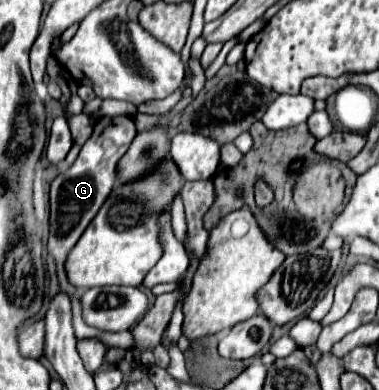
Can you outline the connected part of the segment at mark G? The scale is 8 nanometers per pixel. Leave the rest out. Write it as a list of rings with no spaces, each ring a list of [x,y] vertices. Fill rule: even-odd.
[[[127,115],[101,117],[95,123],[93,133],[87,139],[87,143],[81,147],[81,153],[75,159],[75,163],[67,171],[59,173],[53,179],[53,183],[51,183],[51,233],[49,233],[49,243],[47,243],[49,253],[57,261],[57,273],[59,273],[61,289],[67,291],[67,295],[71,297],[71,303],[73,303],[73,329],[75,329],[75,337],[77,339],[87,339],[87,337],[89,339],[101,339],[101,343],[105,343],[109,347],[123,347],[123,349],[127,349],[127,339],[125,337],[129,335],[129,331],[105,333],[105,331],[99,331],[99,329],[89,327],[89,325],[83,323],[79,295],[77,295],[77,289],[67,283],[67,277],[65,277],[65,271],[63,271],[63,263],[65,263],[67,253],[79,241],[79,237],[83,235],[83,231],[93,221],[93,217],[97,215],[97,211],[105,203],[107,195],[111,193],[111,189],[113,189],[113,185],[117,181],[115,179],[115,165],[125,155],[125,151],[129,149],[135,133],[137,133],[135,123]]]

